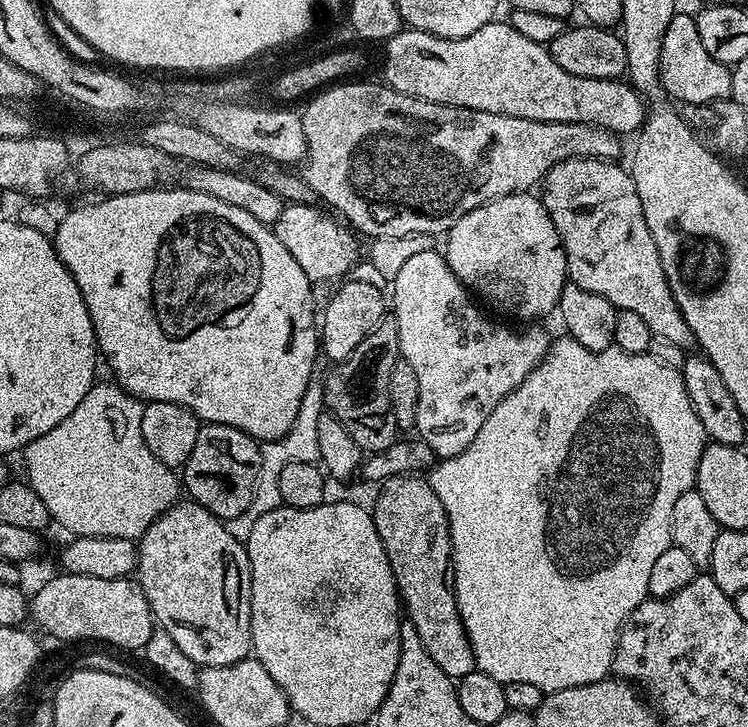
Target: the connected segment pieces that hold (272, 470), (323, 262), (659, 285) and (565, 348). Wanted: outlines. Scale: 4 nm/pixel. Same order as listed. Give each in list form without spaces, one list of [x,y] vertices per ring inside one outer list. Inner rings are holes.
[[[313,378],[306,386],[306,394],[302,394],[302,406],[298,406],[298,418],[294,418],[294,426],[281,440],[267,441],[260,449],[260,476],[256,479],[256,490],[250,506],[242,510],[233,520],[227,521],[230,534],[242,542],[250,538],[250,533],[254,531],[258,518],[262,514],[270,514],[270,510],[281,507],[280,491],[278,490],[278,478],[282,474],[282,466],[290,462],[310,462],[311,464],[319,461],[318,454],[318,418],[325,415],[324,406],[324,381],[320,378]]]
[[[285,203],[274,223],[274,231],[278,242],[282,242],[286,250],[290,250],[294,262],[302,266],[304,273],[313,282],[336,279],[339,281],[347,277],[351,273],[348,271],[356,264],[356,244],[352,241],[353,233],[335,215],[329,214],[316,204]]]
[[[563,160],[545,174],[542,181],[544,208],[550,214],[550,222],[560,235],[560,241],[568,263],[568,279],[594,294],[602,294],[618,310],[634,310],[650,326],[653,337],[669,340],[680,348],[693,347],[692,331],[674,302],[674,294],[666,282],[662,262],[658,258],[658,246],[646,226],[642,214],[642,202],[638,202],[636,184],[631,171],[620,169],[619,163],[610,160]]]
[[[567,334],[561,335],[561,337],[561,340],[553,339],[551,343],[549,343],[548,355],[545,356],[544,361],[525,378],[522,382],[522,386],[518,386],[510,394],[506,394],[506,398],[502,398],[502,402],[498,402],[498,406],[494,406],[490,418],[486,418],[486,422],[482,422],[482,430],[478,430],[478,434],[474,434],[474,442],[470,442],[470,446],[466,446],[466,450],[462,450],[462,454],[441,459],[426,476],[428,485],[432,487],[434,494],[438,494],[438,498],[442,502],[442,506],[448,515],[450,538],[452,539],[450,583],[456,594],[458,614],[462,618],[464,629],[470,638],[470,646],[474,650],[477,669],[486,674],[490,674],[490,678],[494,678],[494,682],[498,682],[499,684],[505,685],[512,682],[530,682],[531,685],[538,686],[544,694],[557,692],[558,690],[566,690],[570,686],[586,686],[587,684],[593,684],[594,682],[605,679],[605,677],[612,672],[612,663],[614,662],[614,654],[616,653],[616,643],[620,637],[620,629],[624,627],[624,623],[628,620],[628,615],[631,614],[643,600],[649,599],[648,587],[650,586],[650,569],[654,567],[654,562],[657,558],[662,555],[662,550],[673,547],[670,518],[674,514],[674,502],[678,502],[678,498],[682,498],[682,494],[686,494],[695,489],[698,462],[702,458],[702,450],[705,444],[709,443],[709,438],[704,433],[702,422],[698,422],[698,414],[694,414],[694,406],[690,402],[690,394],[686,394],[686,382],[684,381],[684,377],[677,369],[675,372],[670,365],[663,364],[658,357],[652,356],[653,354],[649,354],[648,352],[626,354],[626,350],[622,350],[615,346],[602,350],[601,352],[595,352],[586,346],[582,346]]]

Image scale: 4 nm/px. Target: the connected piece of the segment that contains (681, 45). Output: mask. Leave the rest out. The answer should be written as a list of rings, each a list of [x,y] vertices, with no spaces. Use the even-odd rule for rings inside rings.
[[[684,10],[677,11],[676,16],[670,18],[670,26],[666,26],[666,38],[662,38],[660,85],[668,91],[673,101],[681,105],[726,100],[732,94],[731,67],[710,58],[698,35],[695,15],[687,16]]]

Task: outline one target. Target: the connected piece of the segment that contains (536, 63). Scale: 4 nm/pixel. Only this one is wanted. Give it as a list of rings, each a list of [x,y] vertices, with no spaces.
[[[511,23],[484,24],[474,34],[466,38],[451,40],[408,28],[394,34],[383,45],[384,76],[383,83],[407,96],[417,96],[430,102],[449,104],[470,110],[482,110],[490,114],[506,114],[514,118],[530,118],[542,122],[570,122],[571,124],[593,124],[617,134],[639,133],[646,119],[644,97],[629,86],[623,79],[603,80],[602,78],[582,78],[570,74],[554,62],[551,51],[538,42],[530,42],[512,28]]]

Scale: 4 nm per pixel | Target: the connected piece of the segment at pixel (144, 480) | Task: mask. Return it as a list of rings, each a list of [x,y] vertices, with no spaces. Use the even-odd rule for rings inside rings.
[[[97,382],[78,402],[74,414],[62,418],[54,430],[46,430],[42,438],[34,438],[22,450],[24,464],[28,467],[26,483],[46,502],[46,510],[53,521],[56,520],[72,532],[73,537],[93,536],[94,538],[126,538],[139,541],[143,532],[172,504],[182,496],[182,484],[177,473],[167,468],[146,446],[142,438],[142,414],[144,404],[131,396],[125,388],[115,382]]]

